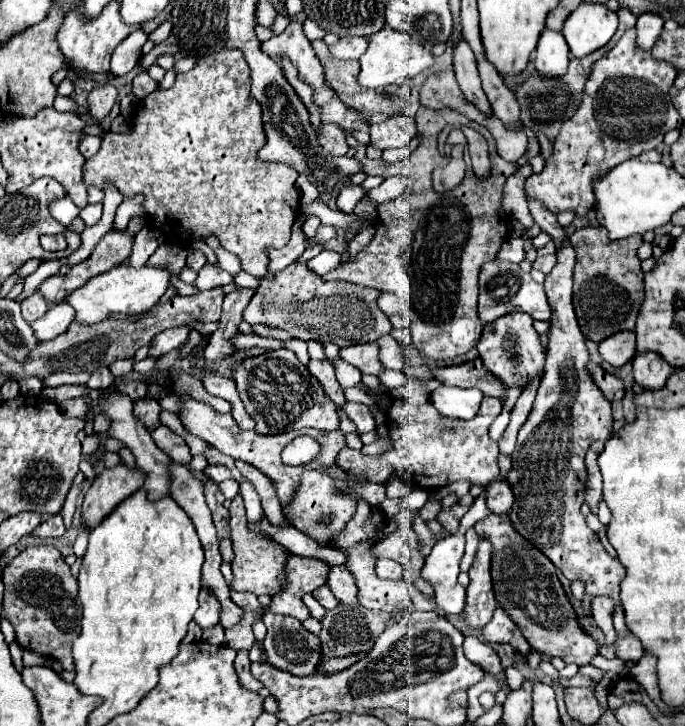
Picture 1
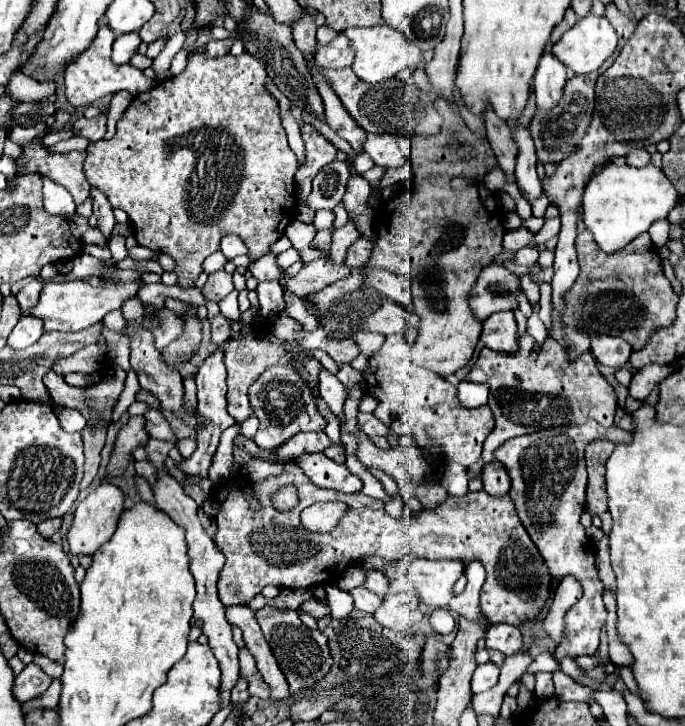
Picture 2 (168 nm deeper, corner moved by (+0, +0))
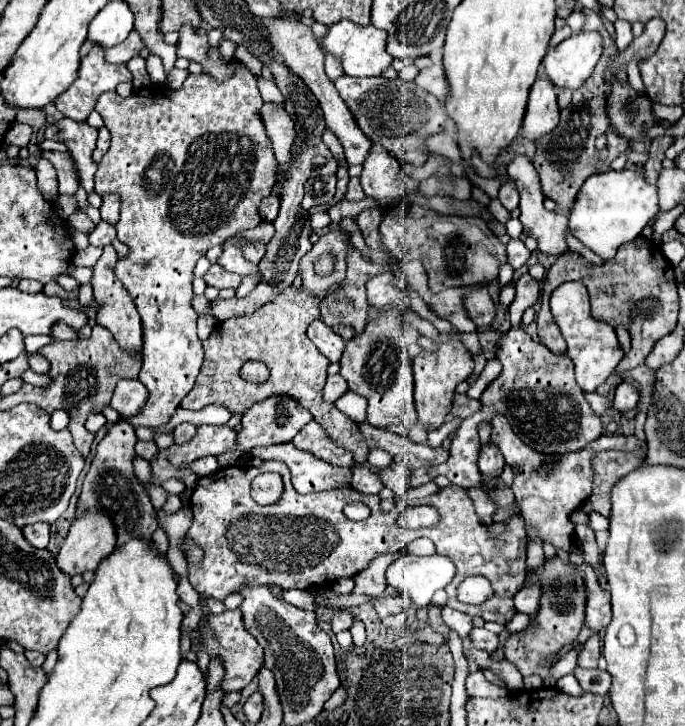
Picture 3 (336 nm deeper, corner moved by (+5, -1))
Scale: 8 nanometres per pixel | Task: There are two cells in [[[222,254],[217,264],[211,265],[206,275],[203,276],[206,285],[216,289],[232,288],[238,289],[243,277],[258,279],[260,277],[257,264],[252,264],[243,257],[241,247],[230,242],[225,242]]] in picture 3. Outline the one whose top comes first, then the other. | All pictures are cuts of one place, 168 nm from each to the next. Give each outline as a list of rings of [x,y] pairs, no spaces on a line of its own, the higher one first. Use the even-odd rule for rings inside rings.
[[[225,242],[222,247],[222,254],[217,260],[224,269],[237,273],[242,278],[250,277],[258,279],[260,277],[257,264],[252,264],[243,257],[241,247],[230,242]]]
[[[220,264],[211,265],[206,275],[203,276],[206,285],[215,287],[216,289],[232,288],[238,289],[243,278],[237,273],[224,269]]]

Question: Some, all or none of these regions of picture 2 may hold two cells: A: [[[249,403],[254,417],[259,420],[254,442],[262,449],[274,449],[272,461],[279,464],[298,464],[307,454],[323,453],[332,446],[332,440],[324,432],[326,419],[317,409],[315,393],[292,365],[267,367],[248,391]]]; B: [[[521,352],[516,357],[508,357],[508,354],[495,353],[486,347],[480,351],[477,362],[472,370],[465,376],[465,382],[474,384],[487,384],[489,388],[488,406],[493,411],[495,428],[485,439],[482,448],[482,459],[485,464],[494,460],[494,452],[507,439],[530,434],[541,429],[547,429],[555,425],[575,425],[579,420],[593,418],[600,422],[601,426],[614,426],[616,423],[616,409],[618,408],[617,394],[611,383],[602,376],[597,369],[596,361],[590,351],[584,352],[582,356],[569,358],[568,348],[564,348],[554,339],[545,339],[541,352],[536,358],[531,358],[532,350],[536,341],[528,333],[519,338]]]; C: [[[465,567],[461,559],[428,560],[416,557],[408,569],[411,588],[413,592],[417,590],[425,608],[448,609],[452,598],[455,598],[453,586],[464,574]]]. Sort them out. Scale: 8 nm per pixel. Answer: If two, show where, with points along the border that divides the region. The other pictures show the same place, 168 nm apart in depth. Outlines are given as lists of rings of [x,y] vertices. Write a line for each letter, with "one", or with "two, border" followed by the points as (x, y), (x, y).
A: two, border (323, 431), (298, 431), (273, 448)
B: one
C: one

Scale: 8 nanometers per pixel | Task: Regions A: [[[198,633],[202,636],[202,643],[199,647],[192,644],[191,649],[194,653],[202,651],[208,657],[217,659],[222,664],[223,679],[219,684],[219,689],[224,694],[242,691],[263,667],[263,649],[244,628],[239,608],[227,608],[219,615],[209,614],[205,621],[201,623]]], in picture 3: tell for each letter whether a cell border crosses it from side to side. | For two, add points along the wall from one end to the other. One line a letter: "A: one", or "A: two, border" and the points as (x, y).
A: one

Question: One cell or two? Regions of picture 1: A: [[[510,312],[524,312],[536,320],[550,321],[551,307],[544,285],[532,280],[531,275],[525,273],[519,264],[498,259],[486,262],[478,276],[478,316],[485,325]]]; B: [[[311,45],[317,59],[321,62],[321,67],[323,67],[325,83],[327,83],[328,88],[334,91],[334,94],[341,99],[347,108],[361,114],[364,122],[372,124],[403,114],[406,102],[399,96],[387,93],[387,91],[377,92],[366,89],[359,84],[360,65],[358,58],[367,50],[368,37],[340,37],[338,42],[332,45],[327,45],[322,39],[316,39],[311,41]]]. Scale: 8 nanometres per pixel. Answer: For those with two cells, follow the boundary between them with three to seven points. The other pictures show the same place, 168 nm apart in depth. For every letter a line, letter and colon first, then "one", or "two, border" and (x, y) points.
A: one
B: two, border (328, 45), (328, 50), (336, 58), (357, 60)

